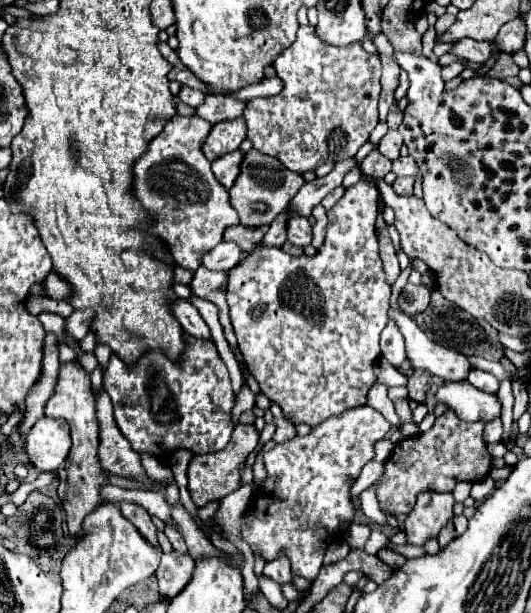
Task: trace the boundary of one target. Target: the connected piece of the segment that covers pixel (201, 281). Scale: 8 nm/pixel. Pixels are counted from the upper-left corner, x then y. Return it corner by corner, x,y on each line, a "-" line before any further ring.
200,267
190,283
192,291
206,299
206,301
212,301
218,309
220,309
220,323
224,327
224,335
230,343
230,347
236,347
236,337
234,337
234,331
232,331
232,325
230,325
230,317
228,317
228,305
226,305
226,295
222,291
222,287
226,285
226,273
218,271
208,271
204,267

